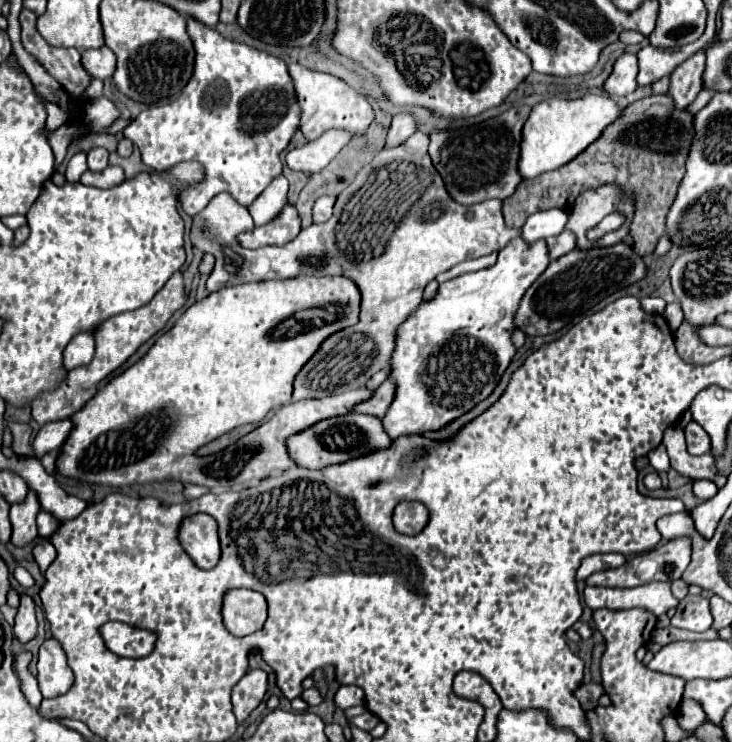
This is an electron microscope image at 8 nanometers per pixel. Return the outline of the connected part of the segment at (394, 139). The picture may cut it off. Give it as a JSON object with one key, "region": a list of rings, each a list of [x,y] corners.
{"region":[[[398,113],[392,119],[390,125],[390,133],[388,133],[388,145],[396,145],[396,143],[404,143],[414,131],[418,129],[416,125],[416,117],[410,113]]]}

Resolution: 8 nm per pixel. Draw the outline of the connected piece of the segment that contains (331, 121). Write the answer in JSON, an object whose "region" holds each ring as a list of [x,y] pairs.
{"region":[[[290,65],[290,75],[296,85],[298,103],[302,107],[302,119],[300,119],[300,131],[308,141],[322,135],[322,131],[330,127],[342,127],[348,131],[356,131],[356,135],[364,135],[368,125],[374,121],[374,109],[366,101],[362,93],[358,93],[354,87],[350,87],[346,81],[334,75],[324,75],[320,71],[312,71],[302,65]]]}

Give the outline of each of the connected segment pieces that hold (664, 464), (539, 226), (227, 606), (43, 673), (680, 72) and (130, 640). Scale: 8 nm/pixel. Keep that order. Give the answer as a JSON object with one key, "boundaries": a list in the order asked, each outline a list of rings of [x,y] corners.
{"boundaries":[[[[658,445],[654,451],[648,453],[648,461],[652,465],[654,471],[668,471],[670,469],[670,461],[668,461],[668,455],[666,455],[666,447],[664,445]]],[[[546,209],[546,211],[534,213],[524,223],[522,237],[526,241],[536,241],[536,239],[546,239],[556,233],[562,233],[568,217],[570,217],[568,209]]],[[[250,589],[228,591],[224,597],[222,615],[224,625],[232,635],[236,637],[250,635],[262,629],[266,621],[266,599]]],[[[46,639],[40,647],[38,681],[46,699],[64,695],[74,683],[74,675],[66,663],[66,653],[56,639]]],[[[704,51],[692,55],[688,61],[684,61],[674,73],[670,81],[670,95],[674,97],[674,103],[678,109],[686,109],[696,95],[702,91],[702,73],[706,65]]],[[[104,623],[100,627],[100,635],[106,647],[120,657],[140,659],[154,649],[154,633],[130,627],[126,623]]]]}

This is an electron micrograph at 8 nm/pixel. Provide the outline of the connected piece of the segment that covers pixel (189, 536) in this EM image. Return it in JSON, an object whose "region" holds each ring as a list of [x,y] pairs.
{"region":[[[192,515],[180,525],[180,543],[200,569],[214,569],[220,561],[218,525],[210,515]]]}

